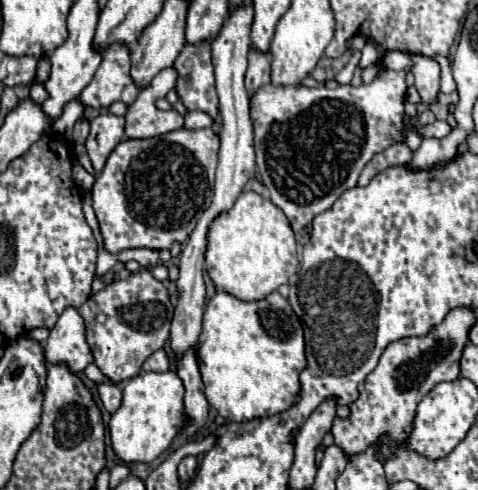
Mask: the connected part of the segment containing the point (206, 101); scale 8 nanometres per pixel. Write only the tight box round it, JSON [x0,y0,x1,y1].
[174,38,219,120]

